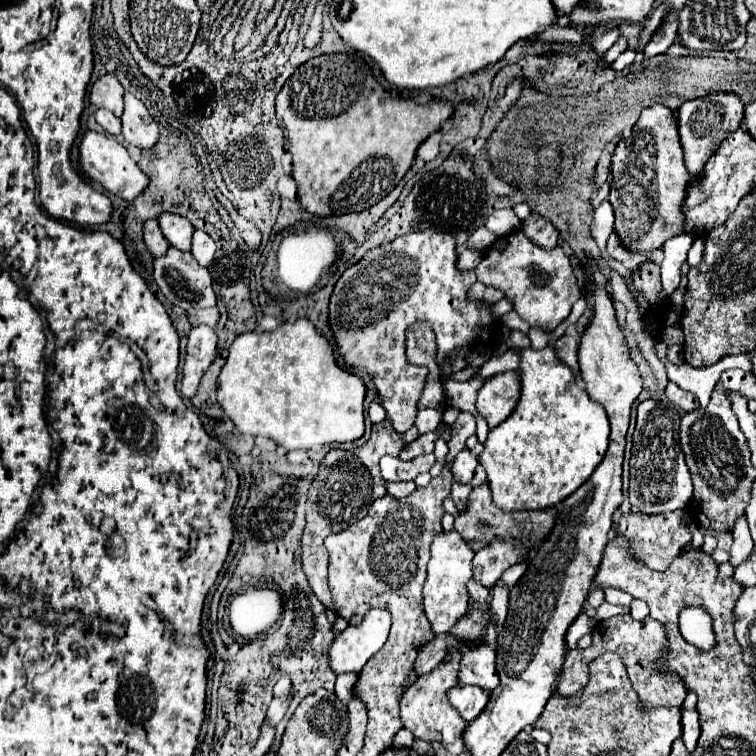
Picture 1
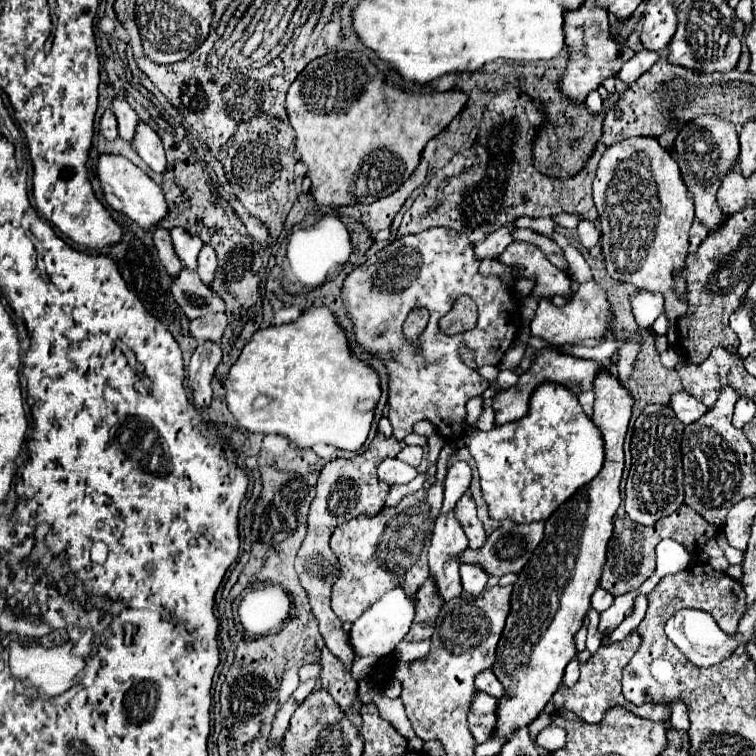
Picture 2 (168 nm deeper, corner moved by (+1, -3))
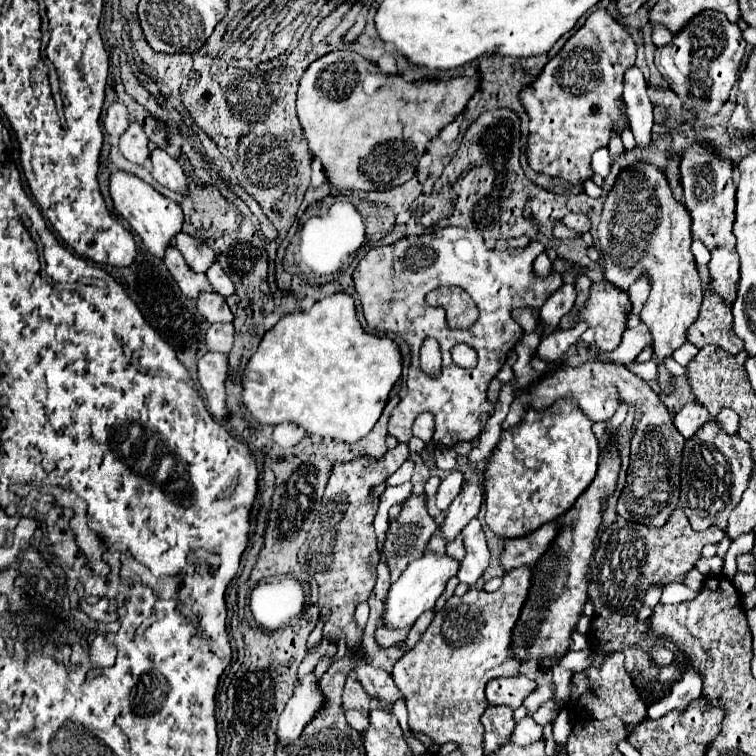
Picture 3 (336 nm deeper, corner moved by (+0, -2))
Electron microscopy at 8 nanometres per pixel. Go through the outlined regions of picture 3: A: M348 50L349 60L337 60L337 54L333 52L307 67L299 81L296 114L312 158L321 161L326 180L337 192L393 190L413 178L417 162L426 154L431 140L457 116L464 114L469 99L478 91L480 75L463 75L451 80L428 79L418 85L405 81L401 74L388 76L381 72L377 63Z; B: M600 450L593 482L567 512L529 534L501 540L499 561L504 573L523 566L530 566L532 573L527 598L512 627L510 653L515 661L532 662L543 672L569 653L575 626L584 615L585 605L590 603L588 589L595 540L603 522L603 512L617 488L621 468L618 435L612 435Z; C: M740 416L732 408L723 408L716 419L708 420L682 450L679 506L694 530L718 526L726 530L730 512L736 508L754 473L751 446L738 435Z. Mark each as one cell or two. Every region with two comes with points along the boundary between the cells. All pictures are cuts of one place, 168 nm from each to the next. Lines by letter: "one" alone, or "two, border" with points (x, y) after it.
A: one
B: two, border (557, 519), (558, 528), (555, 531), (554, 537), (548, 543), (547, 548), (529, 565)
C: two, border (716, 418), (728, 433), (737, 433)

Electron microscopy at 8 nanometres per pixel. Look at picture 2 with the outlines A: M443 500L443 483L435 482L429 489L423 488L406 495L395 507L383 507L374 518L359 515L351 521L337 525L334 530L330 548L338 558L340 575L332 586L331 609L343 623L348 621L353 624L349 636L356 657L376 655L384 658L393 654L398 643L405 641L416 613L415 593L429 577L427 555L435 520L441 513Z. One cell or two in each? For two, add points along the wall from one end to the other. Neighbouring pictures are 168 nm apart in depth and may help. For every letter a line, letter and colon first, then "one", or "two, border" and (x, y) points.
A: two, border (414, 596), (400, 585), (396, 585), (384, 592), (353, 623)

